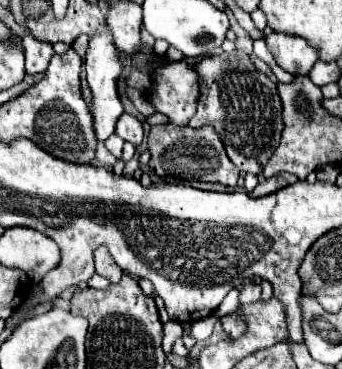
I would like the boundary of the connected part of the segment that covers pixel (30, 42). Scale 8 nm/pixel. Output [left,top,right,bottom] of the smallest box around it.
[22,33,54,75]

